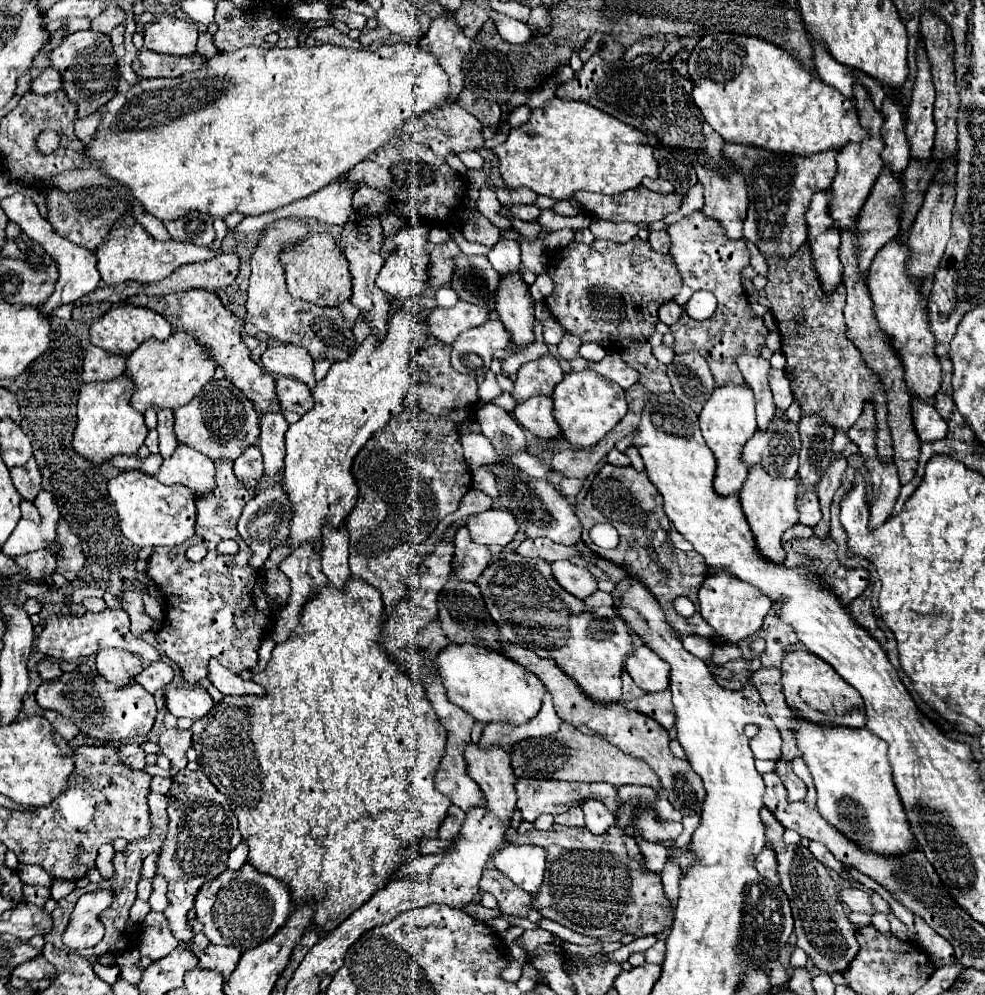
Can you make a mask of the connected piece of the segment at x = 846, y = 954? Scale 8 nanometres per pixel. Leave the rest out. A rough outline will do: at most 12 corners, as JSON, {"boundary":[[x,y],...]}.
{"boundary":[[761,810],[797,948],[827,974],[859,952],[829,870]]}

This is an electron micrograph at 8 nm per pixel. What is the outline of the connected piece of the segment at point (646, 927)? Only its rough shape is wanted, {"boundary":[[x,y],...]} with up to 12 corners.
{"boundary":[[553,824],[509,844],[547,850],[531,894],[589,938],[663,934],[673,914],[637,842]]}

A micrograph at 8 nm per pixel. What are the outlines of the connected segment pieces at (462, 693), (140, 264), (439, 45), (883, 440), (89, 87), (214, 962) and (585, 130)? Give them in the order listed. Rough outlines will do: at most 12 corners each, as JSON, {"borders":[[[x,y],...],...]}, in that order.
{"borders":[[[483,646],[435,662],[447,698],[483,724],[523,724],[547,692]],[[123,214],[95,250],[105,284],[155,282],[221,250],[157,242]],[[451,16],[431,22],[419,48],[449,76],[447,104],[463,90],[461,62],[471,38]],[[805,244],[767,260],[765,294],[801,416],[847,432],[881,382],[845,338],[845,286],[825,298]],[[69,34],[49,54],[77,118],[117,94],[109,36]],[[209,946],[193,953],[201,968],[225,978],[241,952],[233,946]],[[551,98],[493,148],[509,188],[553,200],[657,178],[645,136]]]}

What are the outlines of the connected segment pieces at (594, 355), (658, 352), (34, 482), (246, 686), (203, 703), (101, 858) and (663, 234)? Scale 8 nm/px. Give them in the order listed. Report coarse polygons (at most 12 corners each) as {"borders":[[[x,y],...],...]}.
{"borders":[[[595,342],[579,346],[579,354],[585,360],[601,360],[605,350]],[[669,346],[653,348],[655,356],[661,364],[673,360],[673,350]],[[33,458],[11,470],[11,480],[23,500],[41,492],[41,472]],[[215,658],[207,678],[225,696],[263,696],[263,686],[235,676]],[[169,688],[167,710],[199,720],[213,708],[205,688]],[[111,844],[101,846],[97,868],[103,878],[113,876]],[[667,228],[651,232],[649,244],[667,254],[671,240]]]}

